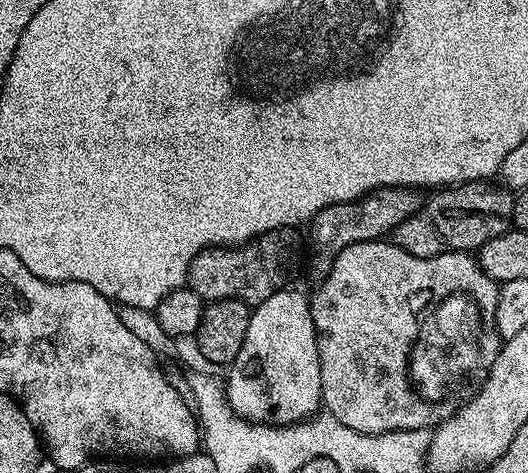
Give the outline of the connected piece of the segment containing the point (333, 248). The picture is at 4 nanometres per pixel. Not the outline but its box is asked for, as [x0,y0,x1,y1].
[308,187,423,279]

